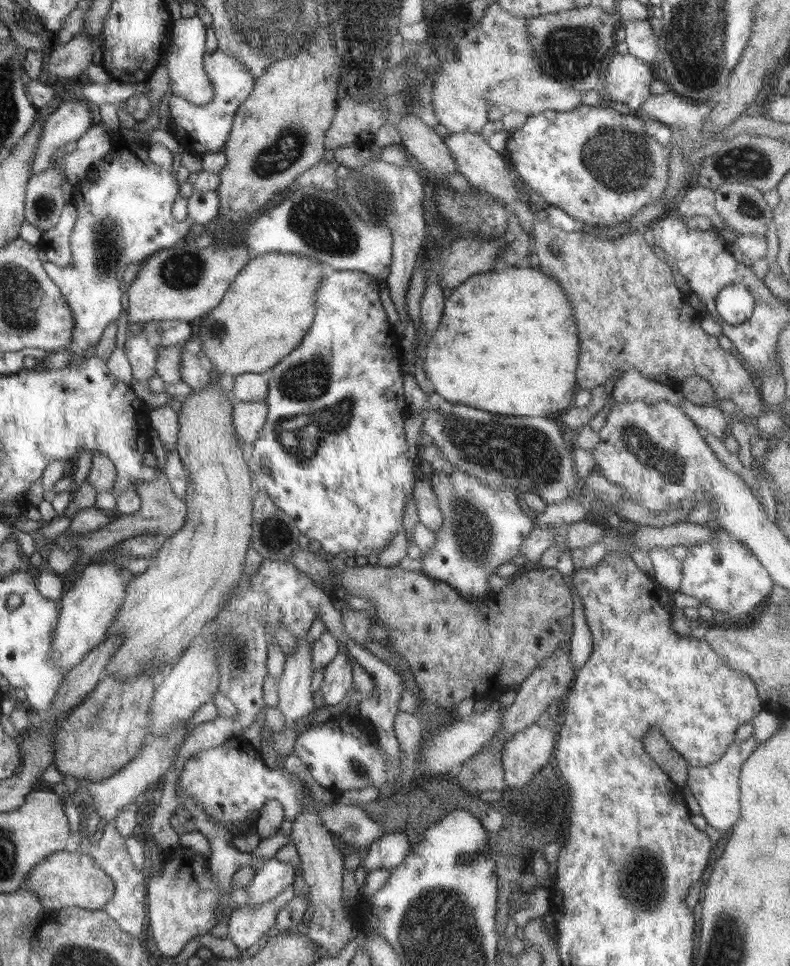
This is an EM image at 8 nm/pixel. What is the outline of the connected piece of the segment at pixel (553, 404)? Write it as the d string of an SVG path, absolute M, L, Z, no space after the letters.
M524 264L516 266L503 266L494 271L474 274L463 284L454 288L454 292L444 301L443 314L438 329L429 338L424 367L426 368L426 378L434 390L448 402L460 402L464 406L472 406L478 410L486 412L508 415L510 417L548 417L567 412L573 404L574 394L577 392L577 368L578 355L580 350L580 339L576 334L576 318L572 312L572 306L560 284L544 274L540 269L534 269Z

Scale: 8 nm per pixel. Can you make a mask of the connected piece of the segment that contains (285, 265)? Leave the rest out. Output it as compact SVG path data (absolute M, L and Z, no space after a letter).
M266 253L262 256L251 258L247 266L233 279L232 284L227 289L224 298L220 301L220 305L216 306L210 313L206 314L203 318L200 318L196 323L196 335L200 337L200 342L202 343L201 351L199 355L206 360L206 364L214 369L217 373L230 374L230 376L238 376L239 374L254 373L260 374L268 370L268 368L274 368L287 354L290 354L306 336L306 332L310 330L312 322L314 322L314 316L316 315L316 291L322 283L326 273L322 272L322 264L308 258L308 256L300 256L294 253Z

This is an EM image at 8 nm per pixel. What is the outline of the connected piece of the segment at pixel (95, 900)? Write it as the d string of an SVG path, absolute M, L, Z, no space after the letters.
M60 851L40 863L28 874L24 886L37 894L46 912L69 906L86 910L103 910L103 906L115 896L115 881L96 867L92 856L76 851Z

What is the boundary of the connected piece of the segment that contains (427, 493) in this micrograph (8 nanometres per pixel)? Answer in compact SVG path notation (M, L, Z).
M418 480L413 490L413 499L419 522L429 530L440 531L444 525L444 515L430 482Z

